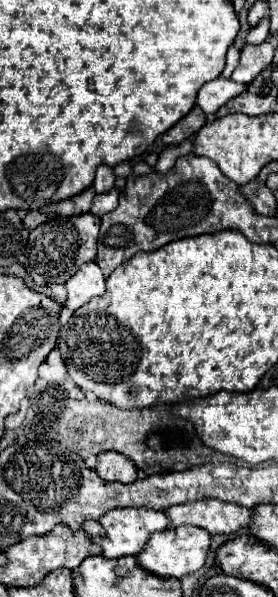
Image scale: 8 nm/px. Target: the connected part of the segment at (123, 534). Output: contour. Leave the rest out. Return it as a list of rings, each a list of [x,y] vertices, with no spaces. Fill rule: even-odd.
[[[114,508],[100,516],[104,536],[92,536],[92,540],[102,546],[106,558],[134,556],[138,554],[148,536],[156,530],[166,530],[168,518],[164,512],[144,510],[144,508]]]

